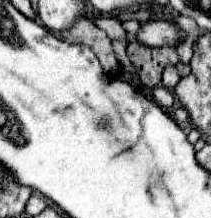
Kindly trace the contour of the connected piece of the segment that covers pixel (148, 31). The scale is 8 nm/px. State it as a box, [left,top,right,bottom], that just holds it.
[138,20,184,48]

